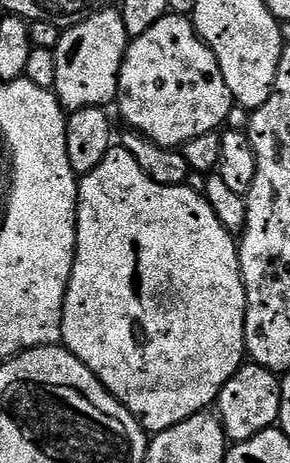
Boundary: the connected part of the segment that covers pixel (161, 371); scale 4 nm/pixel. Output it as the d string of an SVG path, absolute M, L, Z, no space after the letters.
M113 146L105 154L105 158L101 158L97 170L82 173L79 180L79 209L75 229L77 242L73 274L69 278L67 296L63 300L62 343L67 351L72 352L107 387L108 392L134 414L143 431L148 434L169 430L185 422L185 418L210 409L218 401L219 392L225 386L225 382L229 382L229 378L233 378L233 374L237 374L237 370L245 363L247 295L243 275L239 269L236 237L221 222L221 218L213 214L213 206L209 206L206 195L189 190L182 184L165 186L153 182L153 178L149 178L149 174L145 174L145 170L137 166L129 150L122 146Z

